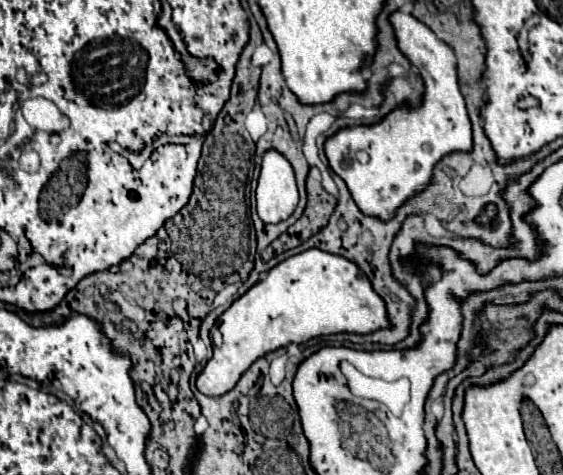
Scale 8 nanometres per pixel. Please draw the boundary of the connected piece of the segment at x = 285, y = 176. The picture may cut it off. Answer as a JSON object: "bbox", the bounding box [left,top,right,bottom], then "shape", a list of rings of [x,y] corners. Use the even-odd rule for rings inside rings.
{"bbox":[256,149,298,223],"shape":[[[276,149],[266,151],[262,157],[256,203],[264,223],[280,223],[288,219],[298,205],[298,187],[292,165]]]}

